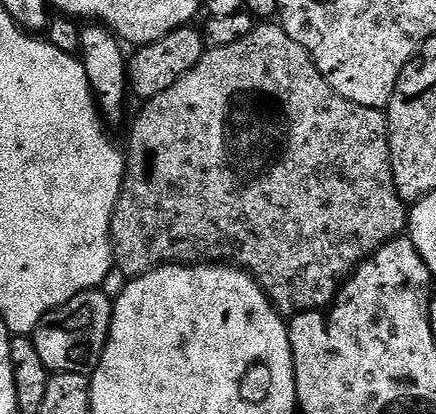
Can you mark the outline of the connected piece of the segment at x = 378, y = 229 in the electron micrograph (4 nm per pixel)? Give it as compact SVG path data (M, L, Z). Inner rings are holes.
M265 21L254 26L253 31L247 33L243 41L235 41L235 45L209 47L199 65L179 77L167 93L159 93L159 97L148 100L142 107L145 108L138 113L129 131L125 180L109 230L116 270L121 270L125 277L146 275L157 267L170 265L232 265L249 272L282 316L292 317L305 311L328 308L337 298L342 283L357 270L358 265L375 254L384 243L406 234L409 211L395 189L386 112L367 105L355 105L355 101L347 101L347 97L335 93L323 73L319 73L307 49L303 49L303 45L299 45L299 41L290 37L276 22Z

